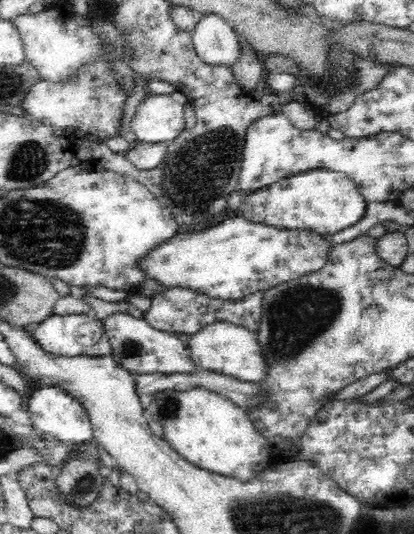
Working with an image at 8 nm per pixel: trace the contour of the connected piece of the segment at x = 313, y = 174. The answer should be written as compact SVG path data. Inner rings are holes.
M316 169L281 178L274 184L247 193L241 206L242 216L252 222L279 229L310 231L326 238L360 222L366 216L368 203L344 173Z

